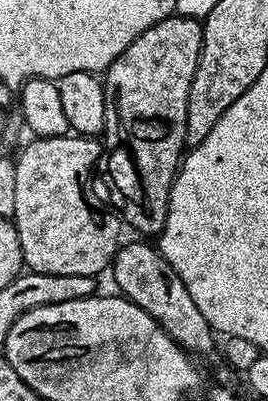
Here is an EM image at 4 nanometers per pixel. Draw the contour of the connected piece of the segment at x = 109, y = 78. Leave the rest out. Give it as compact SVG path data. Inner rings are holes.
M170 16L143 32L104 71L103 85L106 95L113 95L113 86L123 86L133 92L137 88L139 94L147 90L149 94L153 94L153 98L157 98L159 106L163 106L163 114L171 114L173 140L177 142L179 138L185 138L187 100L201 55L202 29L202 23L198 19Z

